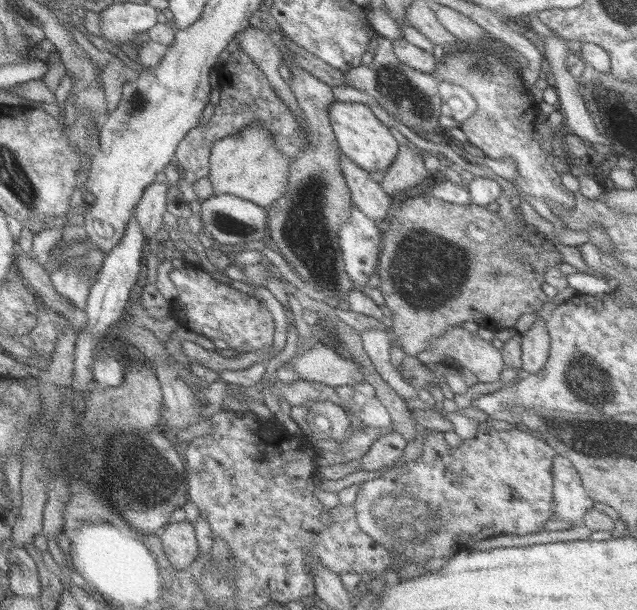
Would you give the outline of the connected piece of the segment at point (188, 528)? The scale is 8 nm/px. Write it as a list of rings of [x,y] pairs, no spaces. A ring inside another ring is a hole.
[[[185,521],[169,522],[155,532],[172,567],[187,570],[189,563],[199,554],[193,525]]]

